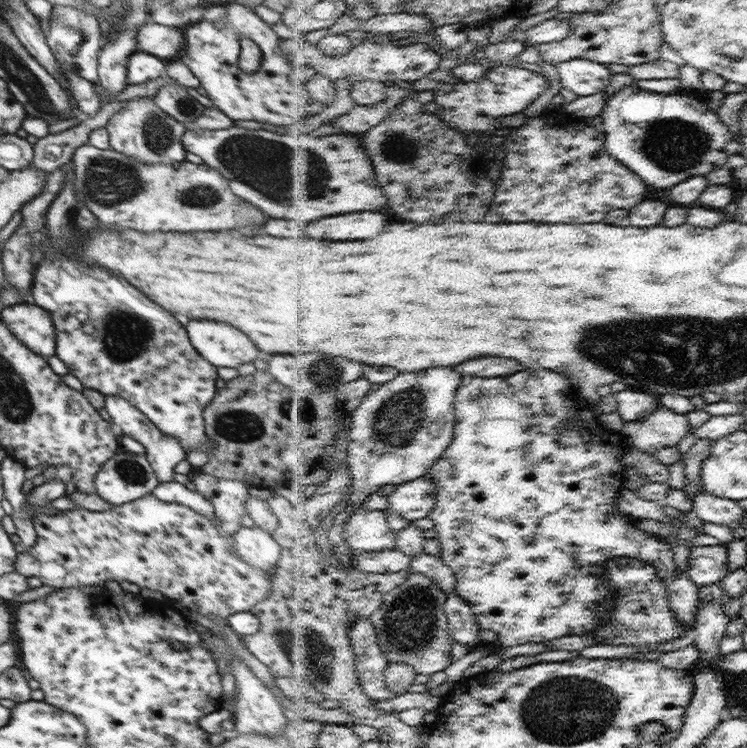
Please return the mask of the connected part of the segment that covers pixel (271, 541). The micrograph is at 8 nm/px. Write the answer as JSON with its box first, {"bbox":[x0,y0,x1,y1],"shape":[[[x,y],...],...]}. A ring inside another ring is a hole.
{"bbox":[233,527,281,572],"shape":[[[240,527],[233,533],[234,551],[246,563],[272,572],[281,555],[281,546],[273,532],[260,527]]]}

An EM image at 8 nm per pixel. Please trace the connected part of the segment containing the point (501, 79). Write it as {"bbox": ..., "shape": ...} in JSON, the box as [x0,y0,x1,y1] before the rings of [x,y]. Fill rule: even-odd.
{"bbox":[436,66,552,134],"shape":[[[502,66],[492,68],[492,72],[484,80],[468,82],[462,79],[458,84],[444,84],[436,88],[436,101],[442,105],[440,115],[454,127],[469,131],[495,134],[502,126],[502,118],[524,112],[536,98],[540,98],[546,90],[552,89],[550,77],[544,72],[534,72],[518,66]]]}

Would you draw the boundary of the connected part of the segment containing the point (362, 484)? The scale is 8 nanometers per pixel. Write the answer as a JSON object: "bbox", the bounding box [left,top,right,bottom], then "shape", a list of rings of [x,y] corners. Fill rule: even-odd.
{"bbox":[348,368,462,512],"shape":[[[432,368],[432,370],[426,370],[424,374],[418,374],[418,372],[408,372],[408,374],[400,373],[398,378],[395,378],[392,382],[384,384],[376,391],[372,391],[353,413],[351,419],[353,420],[353,427],[351,428],[350,442],[348,450],[350,450],[350,469],[352,469],[352,476],[354,477],[355,484],[352,488],[352,496],[349,499],[350,505],[349,512],[355,512],[365,506],[365,502],[372,496],[372,494],[378,494],[386,484],[402,485],[407,482],[412,482],[422,478],[428,474],[428,470],[438,464],[442,458],[446,455],[446,452],[450,449],[450,445],[453,444],[456,438],[456,424],[457,424],[457,412],[456,412],[456,398],[459,393],[460,384],[462,384],[462,374],[454,368]]]}

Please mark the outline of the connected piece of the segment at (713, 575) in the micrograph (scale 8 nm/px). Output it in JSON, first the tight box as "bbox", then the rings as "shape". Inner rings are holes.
{"bbox":[689,544,730,588],"shape":[[[726,544],[693,547],[689,572],[700,588],[709,584],[722,585],[730,575],[728,552]]]}

